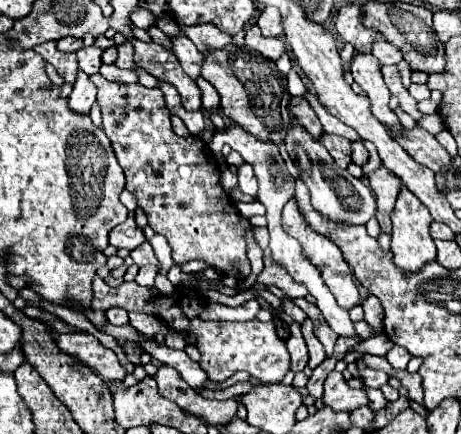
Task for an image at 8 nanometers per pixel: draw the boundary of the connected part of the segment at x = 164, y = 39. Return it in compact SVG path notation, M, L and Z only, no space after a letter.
M149 26L149 28L147 28L147 34L151 36L151 40L153 40L155 44L161 44L161 46L165 46L165 48L171 48L171 40L169 40L169 36L163 34L157 26Z

